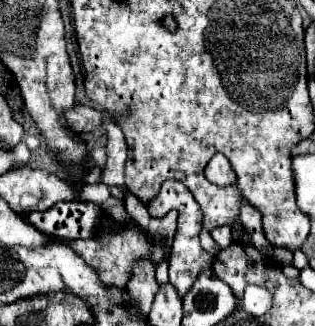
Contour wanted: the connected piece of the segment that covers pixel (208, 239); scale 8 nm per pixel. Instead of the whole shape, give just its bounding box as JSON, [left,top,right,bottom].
[201,231,221,257]

